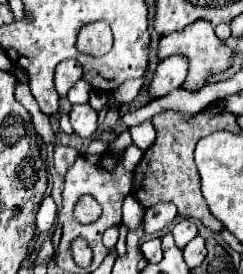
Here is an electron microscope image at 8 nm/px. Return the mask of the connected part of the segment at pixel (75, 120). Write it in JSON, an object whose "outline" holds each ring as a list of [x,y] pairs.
{"outline":[[[73,104],[69,118],[71,118],[71,126],[73,126],[75,134],[79,134],[81,138],[91,138],[95,134],[97,112],[89,104]]]}

